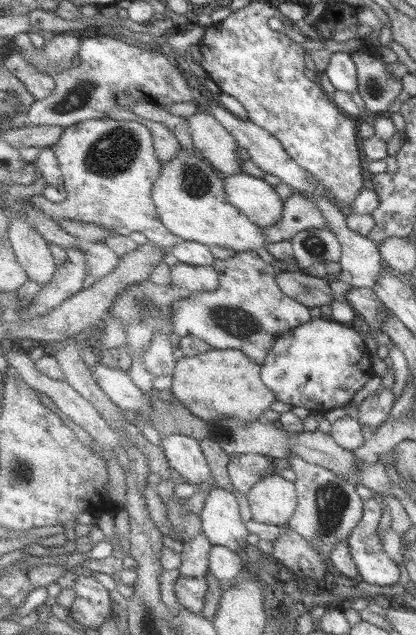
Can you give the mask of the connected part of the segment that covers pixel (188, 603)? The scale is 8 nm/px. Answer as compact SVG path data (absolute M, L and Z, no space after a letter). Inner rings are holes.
M181 575L176 582L175 590L181 607L185 606L191 613L204 615L210 590L210 579L207 576L191 578Z

